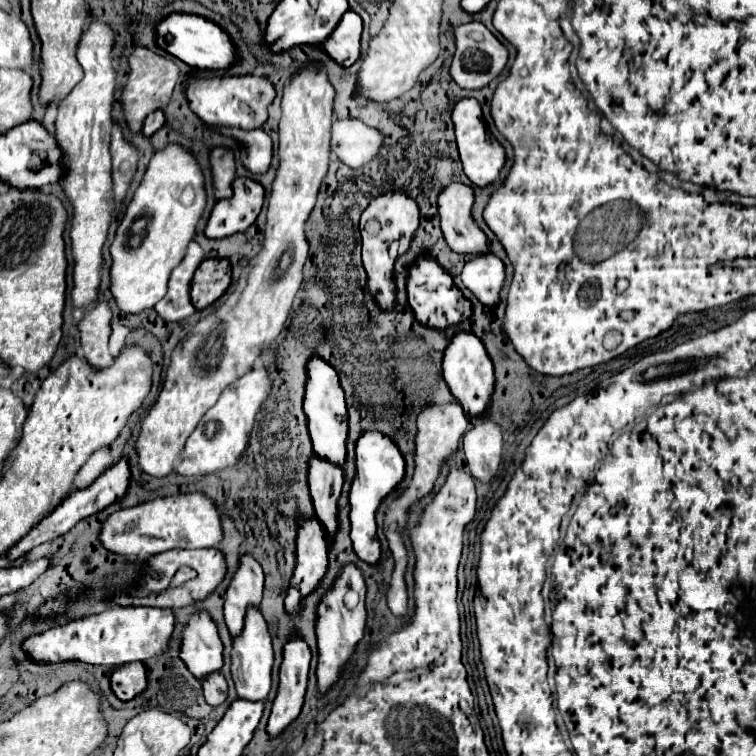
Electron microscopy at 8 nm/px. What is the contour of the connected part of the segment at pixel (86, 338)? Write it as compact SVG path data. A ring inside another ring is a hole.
M100 294L96 300L96 306L88 310L78 324L80 340L82 340L82 356L88 362L92 362L92 366L96 368L108 366L112 360L110 348L108 348L110 320L112 320L112 308Z

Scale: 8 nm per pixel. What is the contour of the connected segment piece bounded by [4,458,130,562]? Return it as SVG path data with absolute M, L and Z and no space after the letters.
M120 458L114 466L110 466L108 470L104 470L88 488L80 488L80 490L70 492L70 494L62 500L62 504L60 504L50 516L46 516L44 520L40 520L22 540L18 540L18 542L6 552L4 558L10 560L10 562L14 562L14 560L18 560L18 558L24 558L32 548L40 546L42 542L48 542L48 540L54 540L54 538L66 534L66 532L68 532L72 526L76 526L80 520L88 518L88 516L92 516L92 514L98 514L100 510L108 508L110 504L122 500L124 494L126 494L126 490L128 490L128 484L130 484L130 464L128 464L126 458Z

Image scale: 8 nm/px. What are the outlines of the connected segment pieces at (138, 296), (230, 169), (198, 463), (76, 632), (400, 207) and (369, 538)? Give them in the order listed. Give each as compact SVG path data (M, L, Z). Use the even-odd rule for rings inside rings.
M166 144L152 156L110 248L114 260L110 270L112 294L122 312L138 314L150 310L164 298L172 268L186 256L186 248L194 240L196 224L200 222L204 208L204 174L194 152L182 144Z
M224 146L214 148L212 150L212 172L214 172L216 198L232 196L232 180L236 178L234 152Z
M264 366L250 370L240 380L236 380L236 384L230 384L222 392L220 400L204 414L196 430L190 434L182 460L176 464L176 472L182 476L196 476L196 474L210 474L236 464L236 460L248 446L256 414L262 410L272 390L274 390L274 380L270 376L270 370Z
M110 608L100 614L72 620L66 626L50 628L34 634L24 642L24 650L40 664L56 662L88 662L102 666L120 666L128 662L146 662L168 650L176 618L164 608Z
M388 192L372 200L372 204L364 210L360 218L360 232L362 232L362 262L368 274L368 290L374 296L376 304L384 312L392 312L396 308L396 284L394 284L394 264L396 260L390 258L388 246L390 242L398 242L398 256L402 256L410 242L414 240L416 230L420 228L420 214L418 206L412 198L404 196L404 192Z
M366 432L356 442L356 478L350 488L350 522L352 522L352 544L358 558L370 566L378 566L382 558L380 540L376 536L376 512L388 494L396 490L396 486L404 480L406 464L402 452L388 440L388 436L380 436L380 432Z

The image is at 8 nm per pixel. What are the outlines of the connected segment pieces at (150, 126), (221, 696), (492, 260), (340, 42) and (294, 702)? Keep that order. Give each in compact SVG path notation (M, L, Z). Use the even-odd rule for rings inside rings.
M156 110L156 112L152 112L152 114L146 118L146 122L144 122L144 134L146 134L146 136L152 136L158 128L164 126L164 122L166 122L164 110Z
M216 672L216 676L208 676L208 680L202 680L202 686L204 686L204 698L210 706L220 706L226 700L228 686L222 672Z
M476 256L466 262L462 270L464 286L486 306L496 306L500 302L500 290L506 280L504 262L494 256Z
M348 10L332 36L324 42L324 50L342 66L352 66L360 58L360 36L362 36L362 18Z
M292 638L284 646L284 662L280 666L280 686L266 726L270 738L280 736L300 716L306 694L308 666L310 666L308 644L300 638Z

